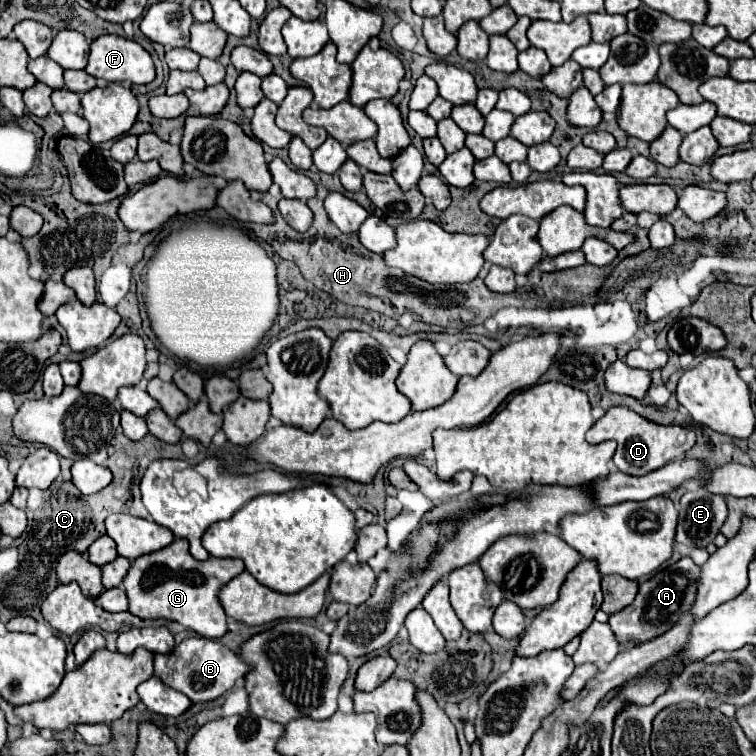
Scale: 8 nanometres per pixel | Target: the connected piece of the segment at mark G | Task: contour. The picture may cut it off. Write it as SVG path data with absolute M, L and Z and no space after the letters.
M176 539L168 547L138 557L124 577L130 613L140 619L168 619L178 621L186 629L220 639L226 633L226 613L218 605L218 591L236 575L244 571L242 559L206 559L196 561L188 553L188 541Z

